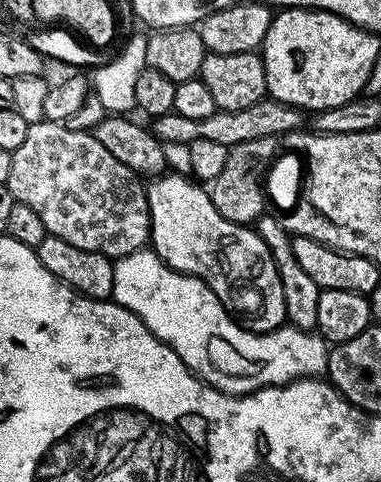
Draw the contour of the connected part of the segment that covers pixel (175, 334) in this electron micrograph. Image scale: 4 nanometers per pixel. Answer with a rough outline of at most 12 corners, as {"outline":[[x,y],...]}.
{"outline":[[156,251],[114,262],[112,302],[229,395],[328,372],[330,344],[248,331]]}

